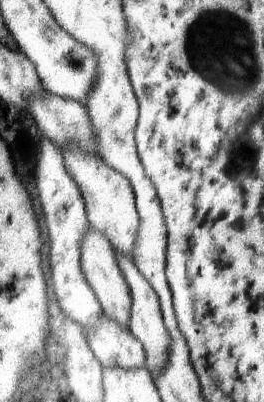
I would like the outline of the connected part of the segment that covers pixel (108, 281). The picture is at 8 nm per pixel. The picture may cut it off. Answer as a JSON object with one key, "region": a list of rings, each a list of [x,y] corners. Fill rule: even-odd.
{"region":[[[91,228],[86,231],[82,239],[81,247],[81,269],[87,283],[91,286],[97,301],[101,304],[102,311],[105,312],[109,318],[115,320],[122,328],[128,329],[128,321],[131,309],[131,294],[129,286],[123,277],[120,270],[115,249],[109,243],[107,236]]]}

